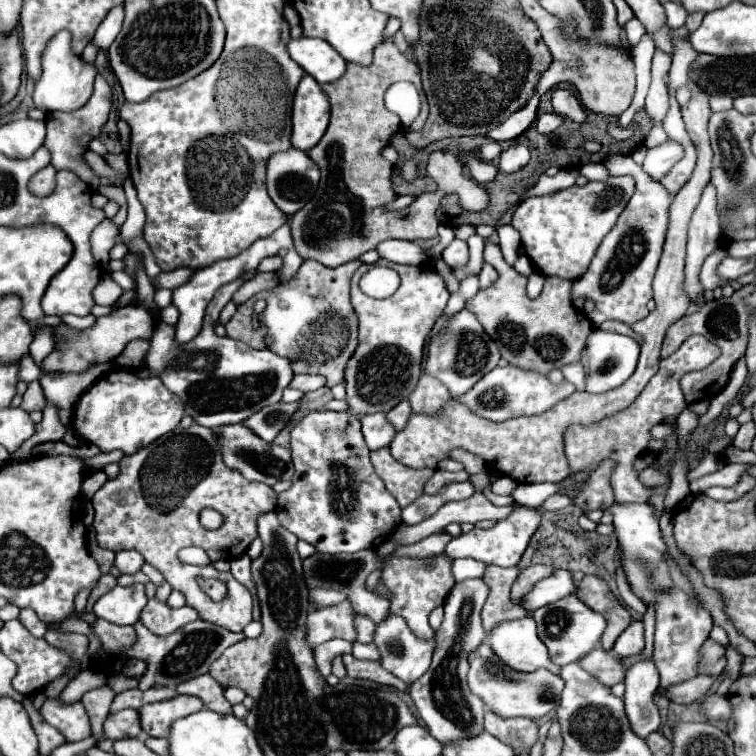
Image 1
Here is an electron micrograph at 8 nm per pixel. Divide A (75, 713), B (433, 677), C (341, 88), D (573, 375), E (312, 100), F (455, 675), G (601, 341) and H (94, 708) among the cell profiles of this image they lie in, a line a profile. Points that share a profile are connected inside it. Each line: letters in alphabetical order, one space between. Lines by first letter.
A
B F
C
D
E
G
H

